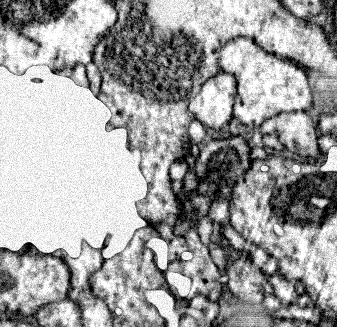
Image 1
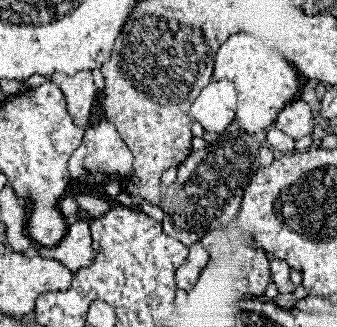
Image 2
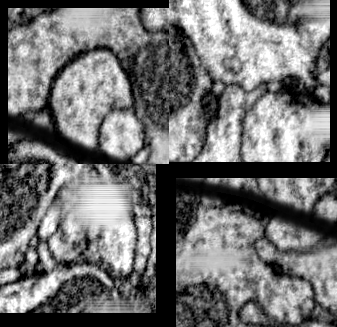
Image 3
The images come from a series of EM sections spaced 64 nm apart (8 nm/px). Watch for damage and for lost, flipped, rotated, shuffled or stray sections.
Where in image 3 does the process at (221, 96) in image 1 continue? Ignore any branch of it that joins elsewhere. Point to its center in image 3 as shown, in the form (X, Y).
(120, 138)

